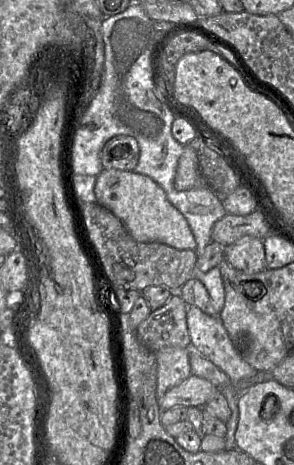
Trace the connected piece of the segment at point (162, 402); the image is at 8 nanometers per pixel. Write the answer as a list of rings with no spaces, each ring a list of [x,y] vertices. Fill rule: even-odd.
[[[191,375],[179,385],[169,389],[159,399],[159,406],[167,410],[175,406],[203,408],[210,397],[218,390],[210,381]]]

